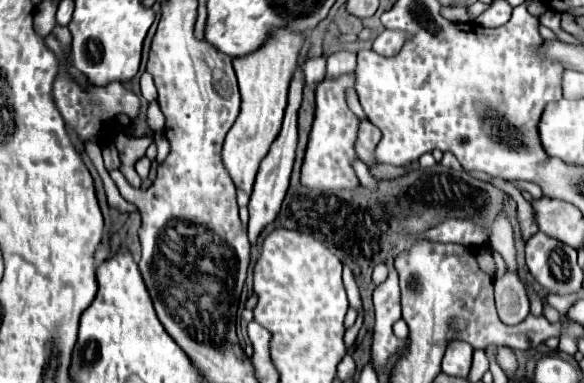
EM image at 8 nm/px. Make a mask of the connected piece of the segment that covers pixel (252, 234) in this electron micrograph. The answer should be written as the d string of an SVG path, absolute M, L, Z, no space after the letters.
M297 68L295 78L289 86L289 104L285 108L285 118L283 118L283 128L279 132L279 136L275 138L269 154L263 158L257 178L255 178L255 188L251 194L251 202L249 202L249 242L255 244L259 232L277 218L279 208L285 198L287 186L289 186L289 176L291 176L291 168L293 168L293 160L295 160L295 146L297 146L297 110L301 106L301 90L303 90L303 72L301 68Z

